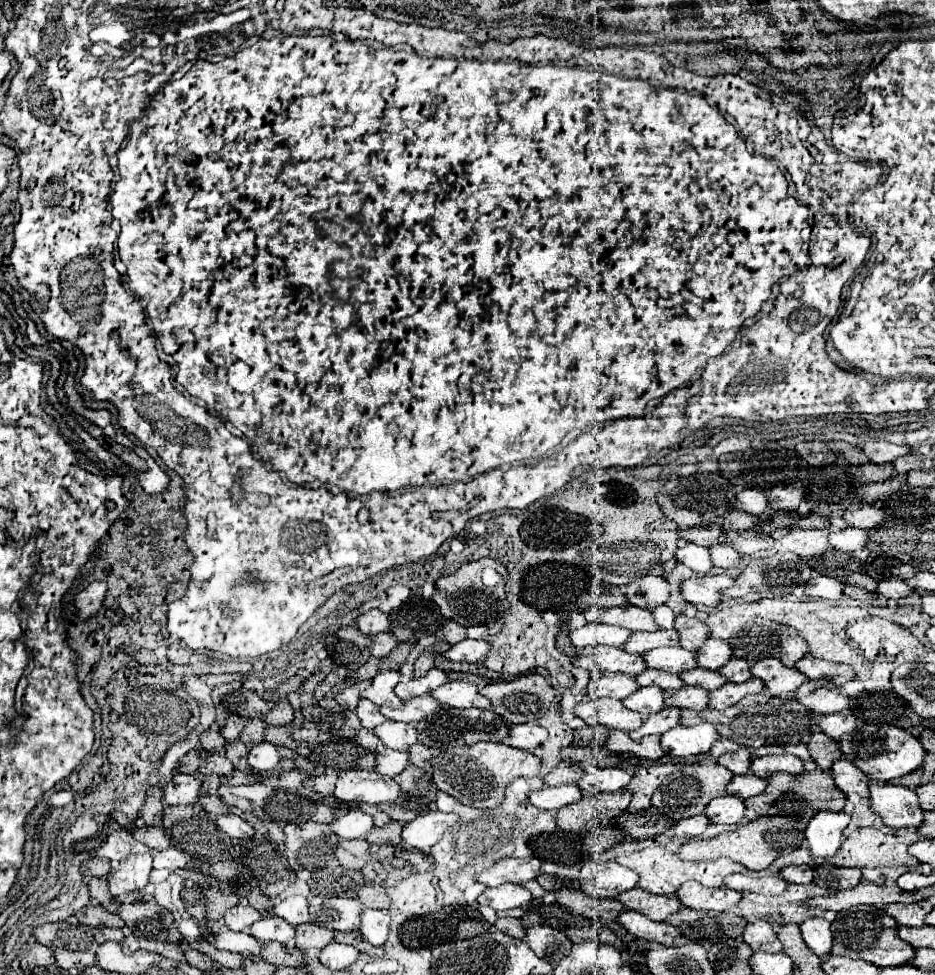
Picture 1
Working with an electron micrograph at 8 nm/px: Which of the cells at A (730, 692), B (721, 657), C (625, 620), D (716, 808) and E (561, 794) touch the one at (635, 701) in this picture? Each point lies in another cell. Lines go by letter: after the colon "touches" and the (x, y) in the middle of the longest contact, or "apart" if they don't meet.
A: apart
B: apart
C: apart
D: apart
E: apart

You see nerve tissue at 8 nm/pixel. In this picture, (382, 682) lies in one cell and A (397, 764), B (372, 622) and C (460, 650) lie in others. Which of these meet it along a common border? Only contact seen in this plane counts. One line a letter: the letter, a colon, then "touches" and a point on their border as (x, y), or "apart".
A: apart
B: apart
C: apart

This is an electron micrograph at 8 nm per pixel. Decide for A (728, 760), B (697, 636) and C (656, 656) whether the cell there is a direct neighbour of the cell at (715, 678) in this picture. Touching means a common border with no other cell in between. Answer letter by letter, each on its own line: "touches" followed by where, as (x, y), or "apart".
A: apart
B: apart
C: touches (689, 670)

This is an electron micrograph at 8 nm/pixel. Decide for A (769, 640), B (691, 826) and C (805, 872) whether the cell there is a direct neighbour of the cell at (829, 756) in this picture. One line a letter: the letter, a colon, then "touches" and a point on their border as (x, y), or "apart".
A: apart
B: apart
C: apart

